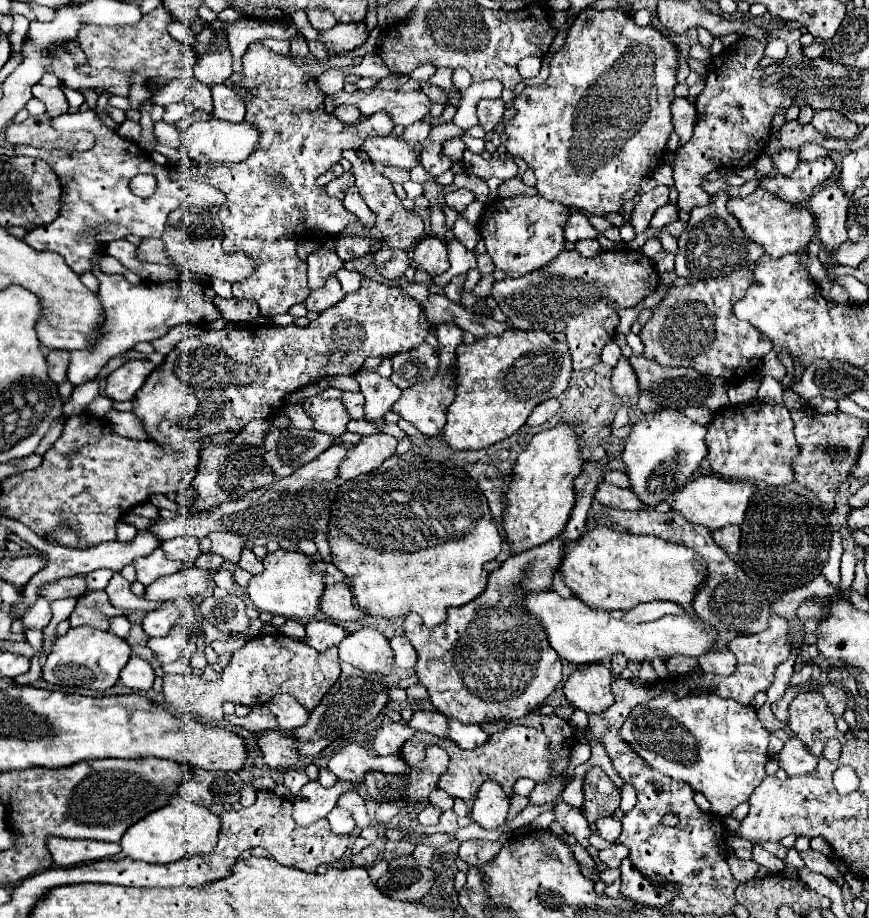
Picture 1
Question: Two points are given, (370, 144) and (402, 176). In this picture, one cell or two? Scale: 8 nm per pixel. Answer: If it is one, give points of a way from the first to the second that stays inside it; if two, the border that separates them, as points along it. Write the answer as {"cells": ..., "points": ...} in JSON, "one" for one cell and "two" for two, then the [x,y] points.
{"cells":"two","points":[[372,163],[381,163],[385,166],[397,167],[410,171]]}

